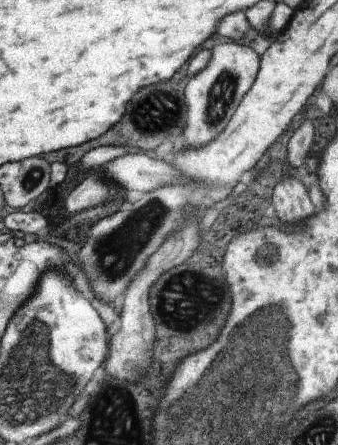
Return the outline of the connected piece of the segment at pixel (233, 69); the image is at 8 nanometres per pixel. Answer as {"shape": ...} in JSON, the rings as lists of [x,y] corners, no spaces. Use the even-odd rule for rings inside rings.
{"shape":[[[222,43],[210,51],[212,58],[208,65],[186,87],[187,119],[182,145],[188,148],[202,148],[223,133],[245,94],[253,87],[259,71],[259,57],[250,47]]]}

